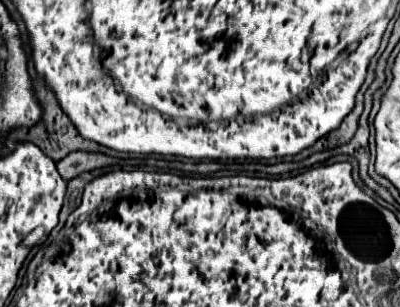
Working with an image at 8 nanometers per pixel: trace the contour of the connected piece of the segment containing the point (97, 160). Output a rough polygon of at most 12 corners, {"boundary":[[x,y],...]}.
{"boundary":[[71,152],[57,170],[71,180],[111,160],[99,152]]}

